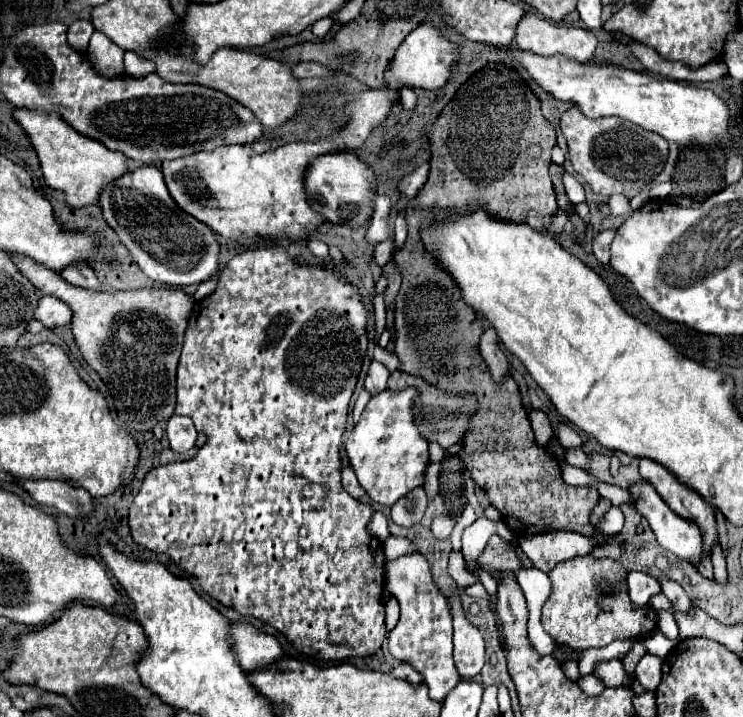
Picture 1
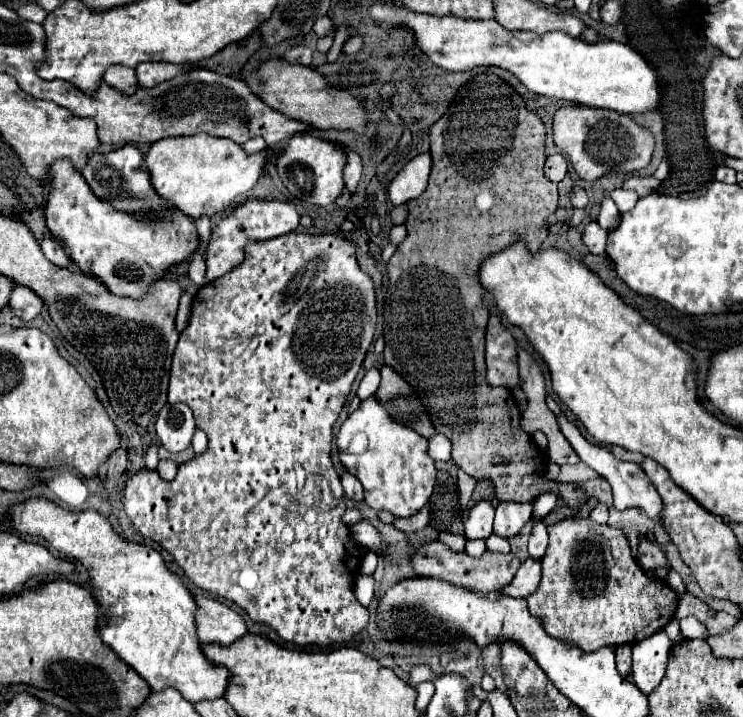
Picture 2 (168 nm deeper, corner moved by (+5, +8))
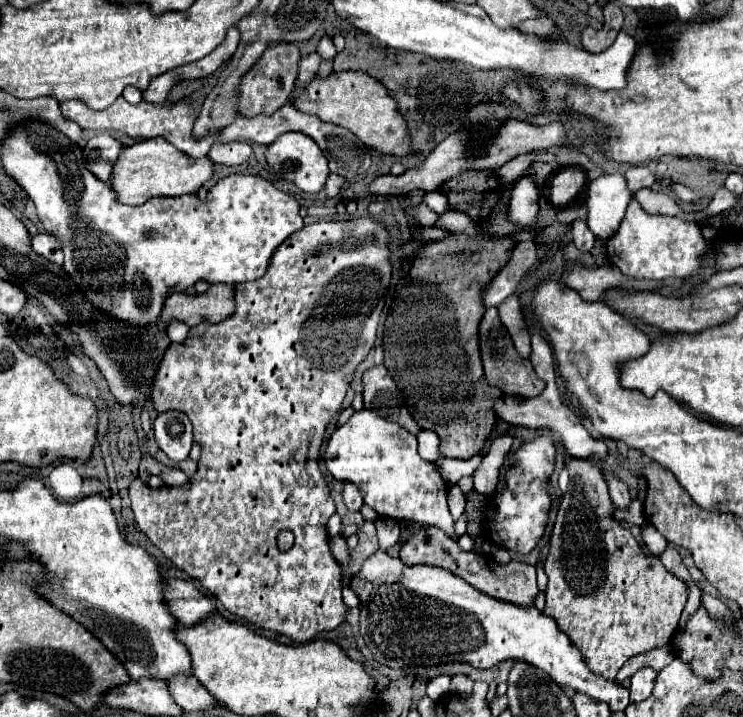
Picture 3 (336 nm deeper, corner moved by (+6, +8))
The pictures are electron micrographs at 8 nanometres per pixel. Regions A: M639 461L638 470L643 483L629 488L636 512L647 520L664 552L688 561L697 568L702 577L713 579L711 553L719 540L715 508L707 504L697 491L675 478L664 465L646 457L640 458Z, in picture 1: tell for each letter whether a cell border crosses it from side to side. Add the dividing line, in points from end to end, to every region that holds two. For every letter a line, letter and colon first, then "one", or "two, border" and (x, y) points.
A: two, border (643, 482), (647, 481), (677, 515), (697, 525), (702, 536), (702, 556), (696, 567)

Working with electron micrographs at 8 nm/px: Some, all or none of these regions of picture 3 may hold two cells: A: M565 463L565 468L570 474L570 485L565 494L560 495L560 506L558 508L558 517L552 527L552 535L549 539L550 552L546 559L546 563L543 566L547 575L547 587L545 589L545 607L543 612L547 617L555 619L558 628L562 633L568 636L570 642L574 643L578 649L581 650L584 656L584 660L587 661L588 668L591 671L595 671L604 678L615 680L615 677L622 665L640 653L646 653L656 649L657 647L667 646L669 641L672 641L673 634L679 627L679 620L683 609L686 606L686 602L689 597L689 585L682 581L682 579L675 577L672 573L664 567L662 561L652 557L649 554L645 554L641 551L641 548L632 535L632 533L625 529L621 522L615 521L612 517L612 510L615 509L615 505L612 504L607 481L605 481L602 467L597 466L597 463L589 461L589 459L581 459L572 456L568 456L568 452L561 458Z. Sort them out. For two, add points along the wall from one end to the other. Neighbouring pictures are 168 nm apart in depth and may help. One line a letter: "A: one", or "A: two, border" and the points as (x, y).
A: one

